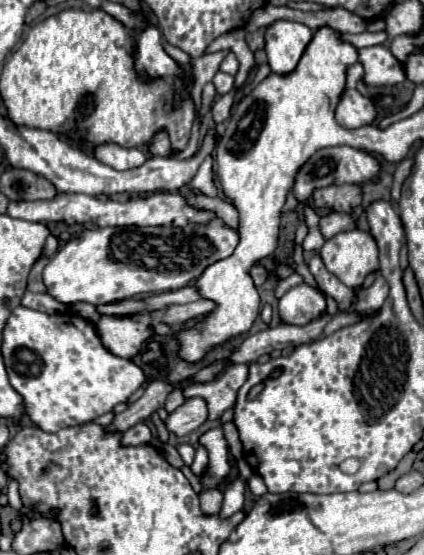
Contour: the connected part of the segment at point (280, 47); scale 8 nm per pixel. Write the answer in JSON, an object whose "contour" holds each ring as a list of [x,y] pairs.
{"contour":[[[274,21],[266,27],[266,55],[274,73],[290,73],[298,63],[298,57],[310,43],[312,29],[294,21]]]}

